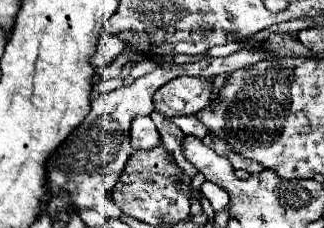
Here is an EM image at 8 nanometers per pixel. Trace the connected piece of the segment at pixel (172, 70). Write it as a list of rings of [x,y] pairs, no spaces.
[[[260,47],[256,49],[244,49],[230,57],[218,57],[218,59],[202,59],[198,63],[188,65],[162,65],[154,69],[152,73],[136,79],[132,85],[120,87],[116,91],[110,91],[96,101],[92,101],[92,109],[86,115],[86,119],[74,129],[74,133],[62,143],[62,147],[50,157],[46,163],[48,171],[48,187],[50,193],[56,193],[60,189],[68,189],[72,193],[72,203],[76,207],[94,207],[96,199],[110,193],[110,189],[118,183],[118,177],[126,165],[126,161],[132,155],[130,147],[130,125],[138,115],[150,115],[154,111],[152,95],[158,91],[164,83],[190,75],[190,77],[212,77],[212,75],[232,75],[234,71],[254,65],[262,59],[268,59],[270,53]]]

